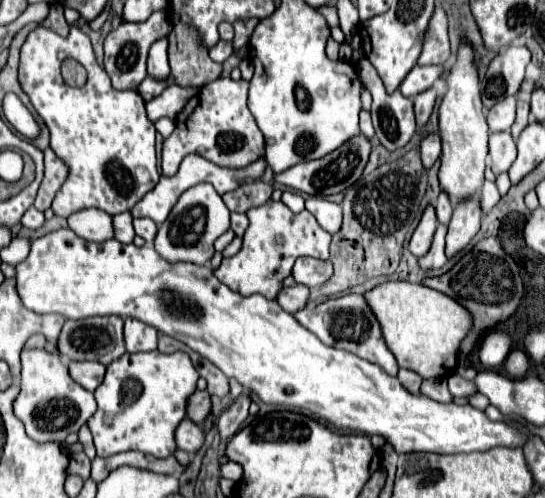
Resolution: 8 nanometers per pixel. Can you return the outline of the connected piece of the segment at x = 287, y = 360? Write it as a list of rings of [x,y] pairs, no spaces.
[[[70,228],[48,232],[46,236],[32,242],[28,258],[16,266],[16,292],[20,294],[24,306],[36,314],[56,312],[68,320],[116,314],[156,326],[162,334],[188,344],[194,352],[208,358],[228,378],[236,378],[264,404],[326,420],[338,430],[352,430],[362,436],[382,436],[398,454],[482,452],[494,446],[516,448],[524,446],[526,442],[520,430],[506,426],[504,422],[488,420],[482,410],[470,404],[442,404],[420,392],[410,394],[404,390],[396,376],[380,370],[380,366],[374,366],[372,362],[362,360],[346,350],[336,350],[322,344],[310,330],[300,326],[292,314],[284,312],[278,302],[260,294],[244,298],[216,280],[210,266],[188,262],[170,264],[160,258],[152,246],[138,248],[134,244],[122,244],[114,238],[108,242],[88,242],[76,236]]]

